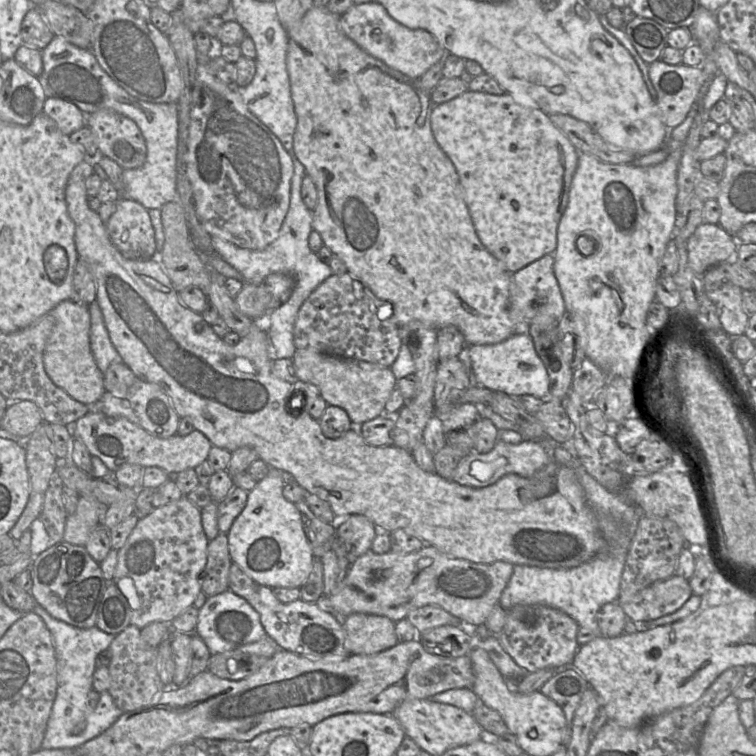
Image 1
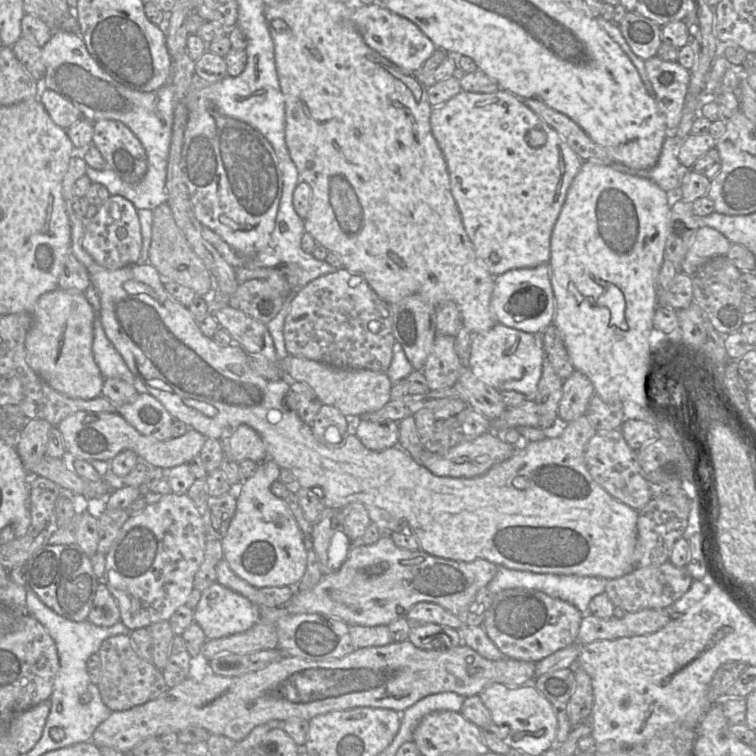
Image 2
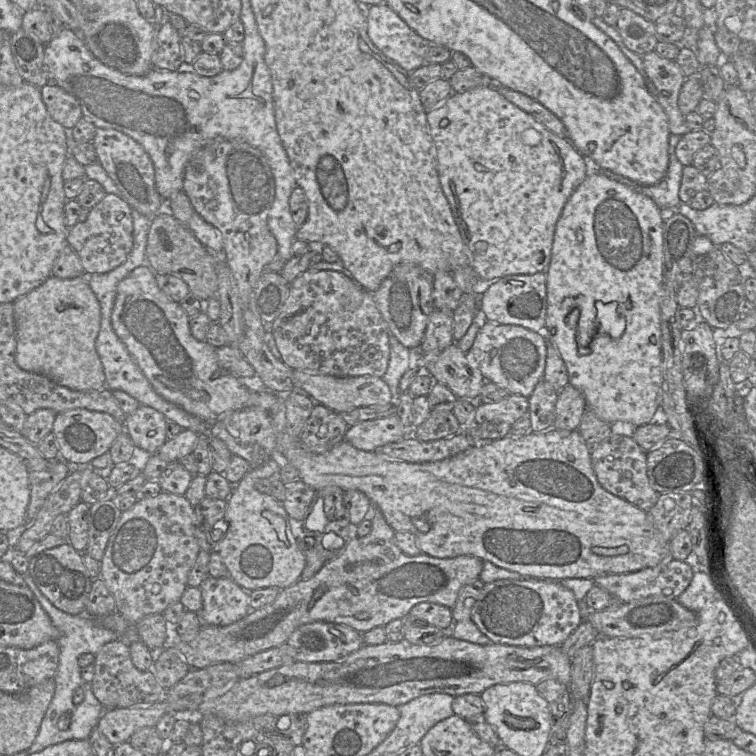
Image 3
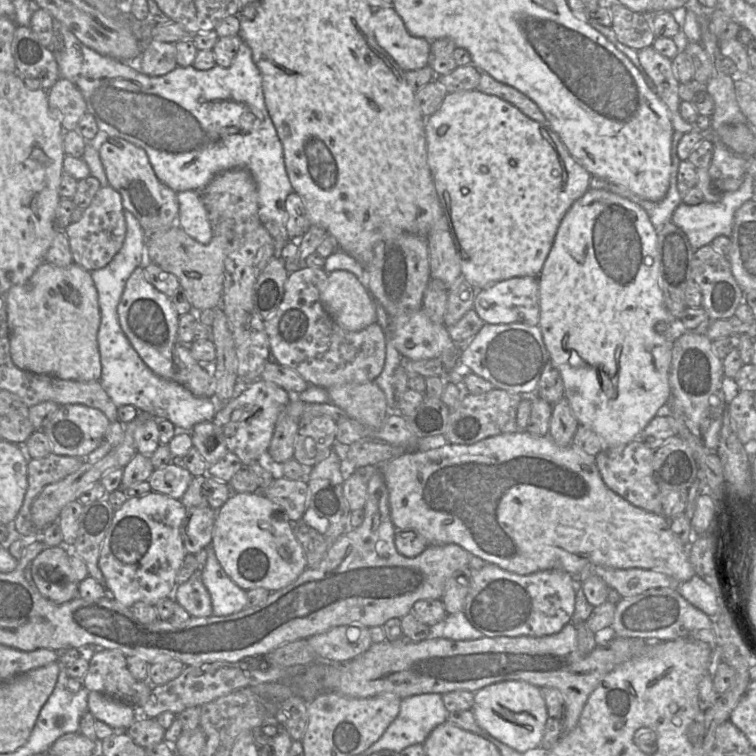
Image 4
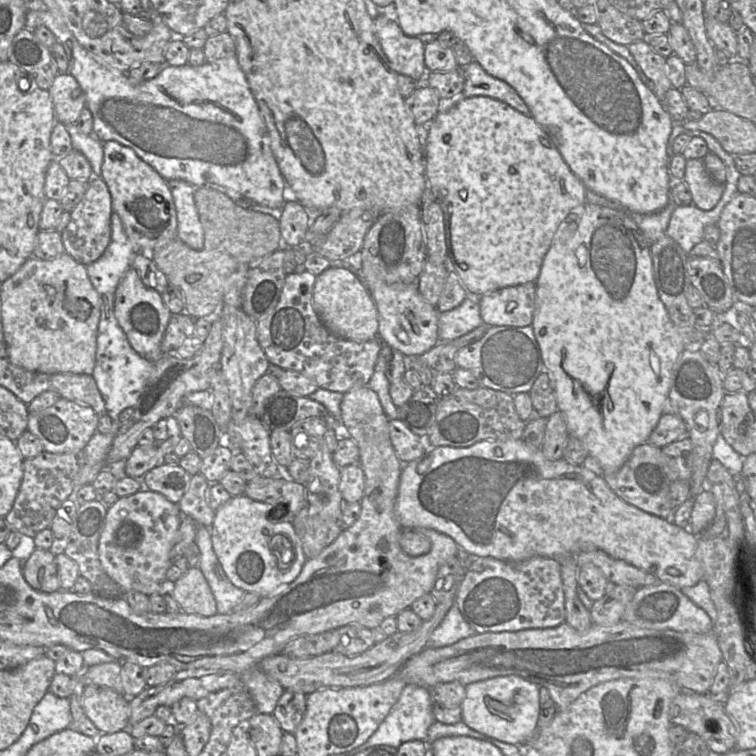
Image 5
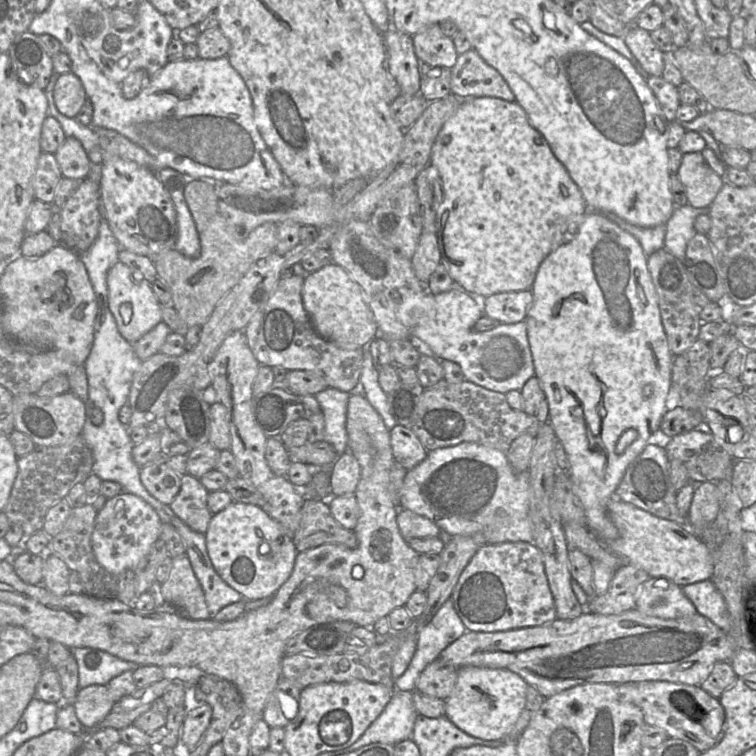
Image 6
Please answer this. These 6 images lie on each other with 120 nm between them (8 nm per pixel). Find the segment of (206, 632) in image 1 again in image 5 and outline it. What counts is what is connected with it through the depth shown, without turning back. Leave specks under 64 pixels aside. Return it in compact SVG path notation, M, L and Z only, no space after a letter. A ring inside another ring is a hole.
M197 527L195 543L200 550L198 568L212 591L217 614L232 612L243 600L246 592L236 587L224 572L213 550L209 527Z

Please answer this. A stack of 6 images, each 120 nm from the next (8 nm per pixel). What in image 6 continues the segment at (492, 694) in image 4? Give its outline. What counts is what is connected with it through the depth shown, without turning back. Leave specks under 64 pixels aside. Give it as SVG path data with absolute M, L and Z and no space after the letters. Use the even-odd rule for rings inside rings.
M461 667L450 696L445 699L445 716L459 729L483 740L506 736L525 708L528 684L516 673L502 668Z

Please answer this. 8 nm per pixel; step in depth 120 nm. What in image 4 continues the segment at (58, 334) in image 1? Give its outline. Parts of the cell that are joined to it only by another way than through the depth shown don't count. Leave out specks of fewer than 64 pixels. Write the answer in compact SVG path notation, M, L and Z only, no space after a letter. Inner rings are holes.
M74 262L67 267L42 263L23 284L5 294L14 365L36 374L78 382L99 381L102 367L97 343L98 292L89 271Z

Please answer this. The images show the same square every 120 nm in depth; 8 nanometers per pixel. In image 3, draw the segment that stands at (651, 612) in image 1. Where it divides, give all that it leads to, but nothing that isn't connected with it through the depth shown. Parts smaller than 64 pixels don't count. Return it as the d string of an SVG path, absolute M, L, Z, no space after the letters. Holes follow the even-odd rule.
M669 558L654 567L631 573L602 575L593 580L611 596L619 598L623 603L630 603L647 597L677 599L690 584L694 572L695 568L692 562Z

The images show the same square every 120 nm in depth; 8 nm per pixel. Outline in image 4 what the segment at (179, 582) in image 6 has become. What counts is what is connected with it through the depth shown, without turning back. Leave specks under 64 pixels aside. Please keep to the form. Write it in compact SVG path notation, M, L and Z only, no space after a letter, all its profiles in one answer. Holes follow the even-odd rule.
M199 572L185 583L177 585L172 596L192 617L212 615L211 597Z

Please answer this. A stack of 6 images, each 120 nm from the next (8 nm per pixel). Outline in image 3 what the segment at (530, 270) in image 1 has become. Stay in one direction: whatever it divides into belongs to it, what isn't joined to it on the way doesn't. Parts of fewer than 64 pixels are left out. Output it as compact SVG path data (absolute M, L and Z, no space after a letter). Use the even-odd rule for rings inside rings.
M538 272L536 274L519 274L519 275L511 275L503 278L499 278L497 280L487 280L492 282L488 289L479 296L478 298L478 316L480 316L481 320L492 322L492 323L500 323L504 325L518 325L529 330L532 330L537 333L544 333L544 329L546 327L546 314L547 314L547 289L546 289L546 272Z

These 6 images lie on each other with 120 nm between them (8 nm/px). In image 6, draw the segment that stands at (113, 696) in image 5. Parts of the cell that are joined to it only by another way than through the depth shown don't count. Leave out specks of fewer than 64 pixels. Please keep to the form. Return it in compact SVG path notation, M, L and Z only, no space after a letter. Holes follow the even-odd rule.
M90 685L78 690L72 705L85 730L93 730L111 711L114 700L107 685Z

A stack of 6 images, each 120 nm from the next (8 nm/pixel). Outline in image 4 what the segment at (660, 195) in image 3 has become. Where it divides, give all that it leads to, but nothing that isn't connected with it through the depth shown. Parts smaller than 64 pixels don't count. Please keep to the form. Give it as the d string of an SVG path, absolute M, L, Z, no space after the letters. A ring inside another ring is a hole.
M674 131L673 134L675 142L671 155L672 170L670 173L669 189L665 197L659 202L651 202L633 193L634 196L630 199L639 204L647 212L652 225L656 229L661 228L665 223L671 221L674 211L682 202L682 195L677 189L677 174L680 164L680 159L677 155L677 147L684 134L677 131Z

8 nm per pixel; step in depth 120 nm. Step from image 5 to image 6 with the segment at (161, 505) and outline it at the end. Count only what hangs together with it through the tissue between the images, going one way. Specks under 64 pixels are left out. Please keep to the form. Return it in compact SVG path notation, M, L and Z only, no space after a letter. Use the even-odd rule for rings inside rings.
M122 492L108 499L103 508L97 512L92 533L92 548L97 562L113 575L119 575L128 569L135 571L140 560L159 539L162 524L154 508L137 495Z

